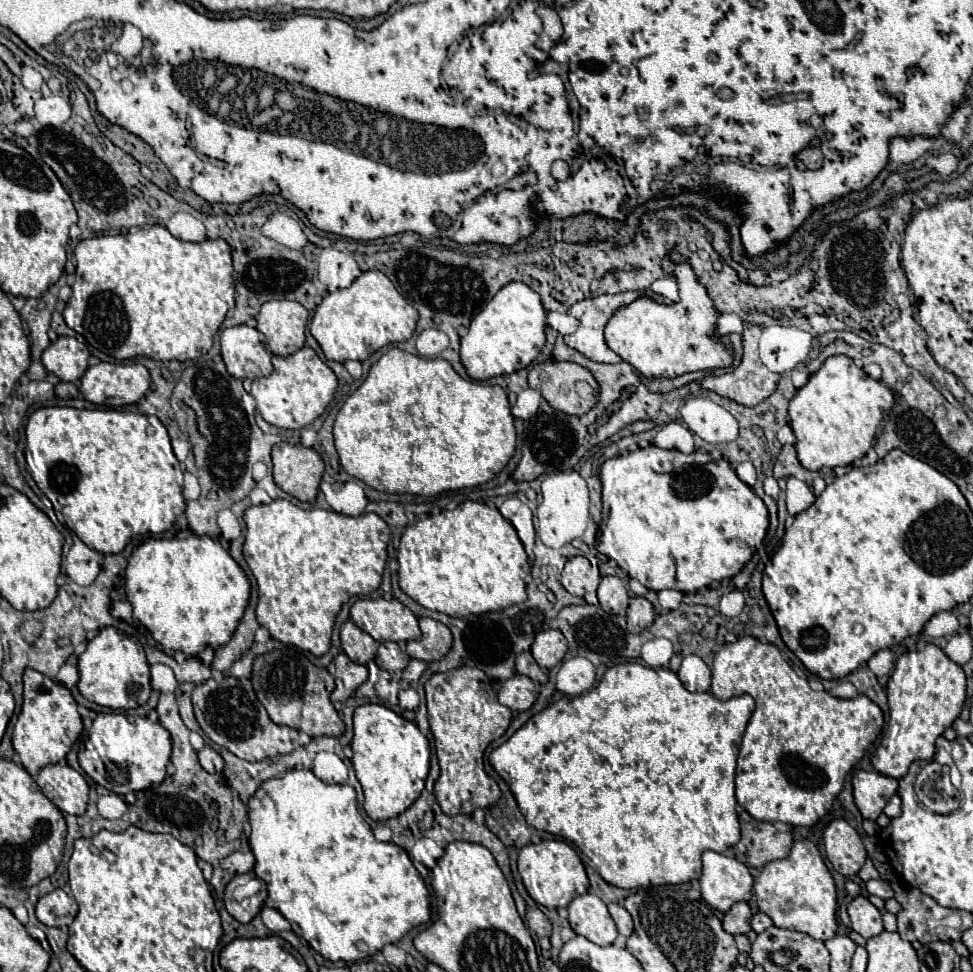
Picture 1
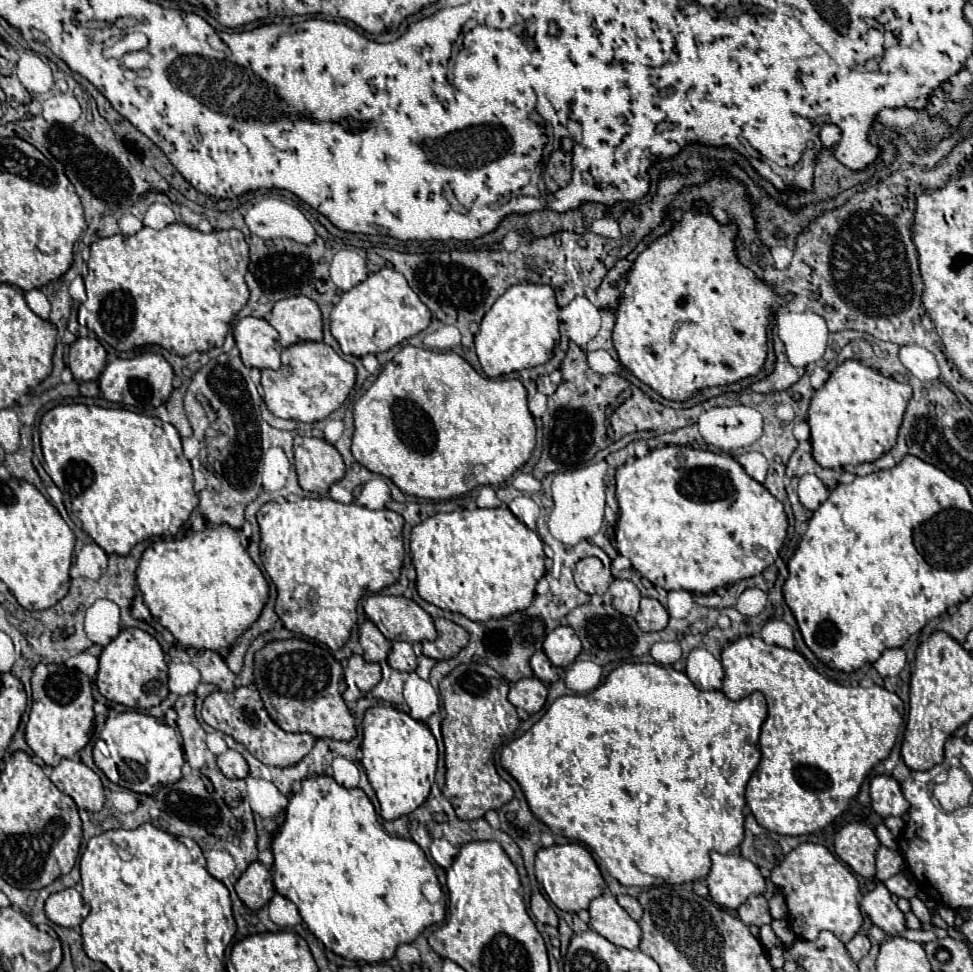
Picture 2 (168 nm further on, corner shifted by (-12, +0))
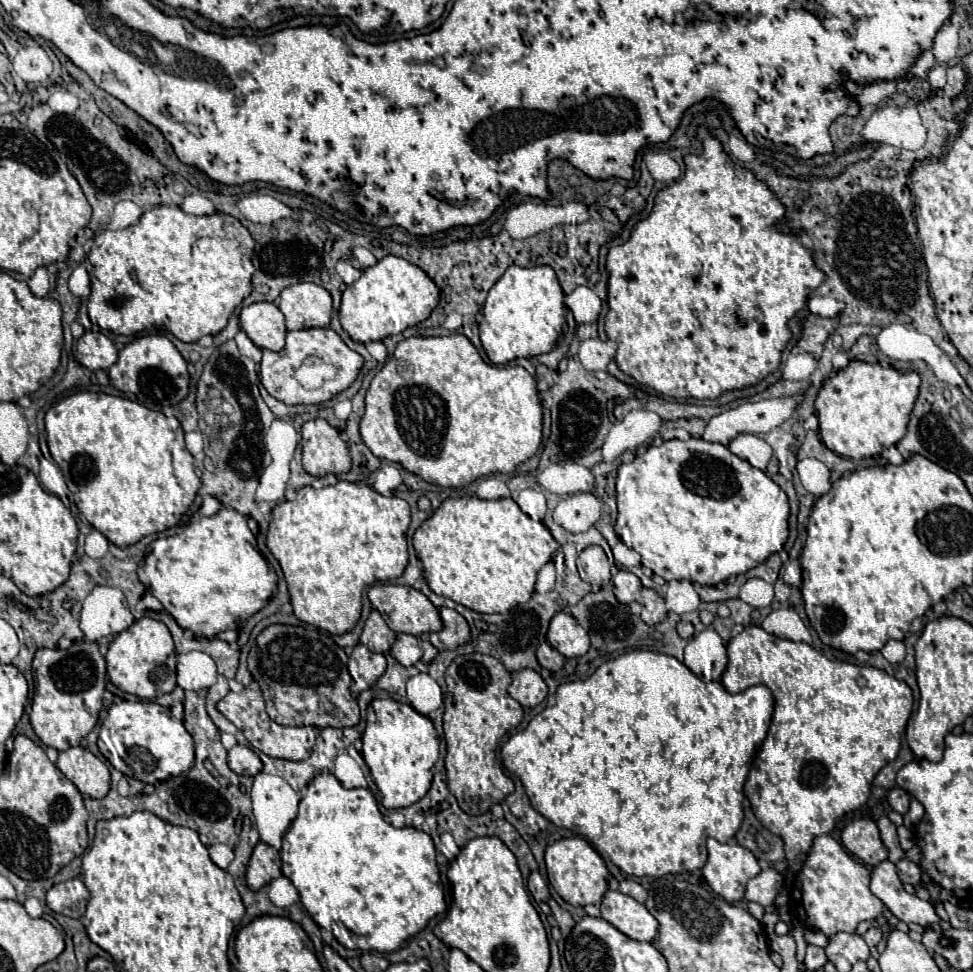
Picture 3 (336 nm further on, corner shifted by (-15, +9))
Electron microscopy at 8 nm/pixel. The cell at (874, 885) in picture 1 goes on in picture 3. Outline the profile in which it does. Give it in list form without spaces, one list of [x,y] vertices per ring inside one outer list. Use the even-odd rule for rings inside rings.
[[[902,858],[902,860],[896,864],[896,868],[898,868],[898,876],[900,876],[902,882],[912,884],[912,886],[916,886],[916,884],[920,882],[920,868],[918,868],[914,862]]]

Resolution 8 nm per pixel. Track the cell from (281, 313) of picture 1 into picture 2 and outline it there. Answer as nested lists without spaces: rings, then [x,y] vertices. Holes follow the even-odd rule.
[[[303,295],[277,301],[271,311],[269,323],[279,331],[279,343],[283,347],[301,341],[323,339],[323,321],[319,305]]]

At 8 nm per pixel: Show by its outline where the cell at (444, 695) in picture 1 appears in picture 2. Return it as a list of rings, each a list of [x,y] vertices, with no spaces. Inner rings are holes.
[[[479,663],[459,665],[439,683],[439,695],[445,711],[441,729],[447,765],[443,795],[463,821],[479,819],[489,809],[499,809],[513,799],[511,785],[501,781],[493,763],[493,749],[511,737],[519,727],[517,711],[507,701],[507,693],[509,681],[495,669]]]

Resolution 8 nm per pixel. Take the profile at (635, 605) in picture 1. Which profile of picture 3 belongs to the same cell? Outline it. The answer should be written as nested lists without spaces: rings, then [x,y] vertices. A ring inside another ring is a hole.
[[[644,588],[642,590],[642,620],[650,626],[660,624],[666,620],[666,608],[664,608],[664,598],[658,596],[654,590]]]

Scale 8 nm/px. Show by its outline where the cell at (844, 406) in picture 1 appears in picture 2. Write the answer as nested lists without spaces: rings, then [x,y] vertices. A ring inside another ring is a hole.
[[[843,361],[825,385],[815,391],[807,411],[813,459],[825,469],[875,461],[895,445],[909,399],[911,387],[907,383],[883,377],[863,361]]]

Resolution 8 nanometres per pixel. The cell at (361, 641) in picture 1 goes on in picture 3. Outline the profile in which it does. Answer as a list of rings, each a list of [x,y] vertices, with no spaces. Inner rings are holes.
[[[372,610],[366,624],[364,624],[364,632],[360,636],[360,642],[364,646],[368,646],[372,652],[382,652],[386,654],[394,642],[396,634],[386,626],[384,618],[380,616],[378,610]]]

